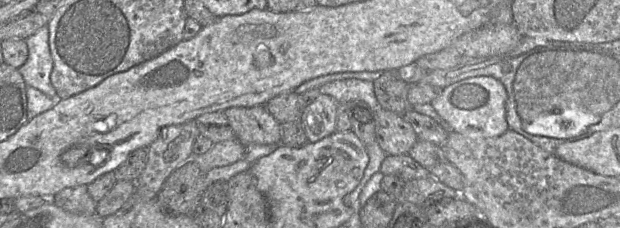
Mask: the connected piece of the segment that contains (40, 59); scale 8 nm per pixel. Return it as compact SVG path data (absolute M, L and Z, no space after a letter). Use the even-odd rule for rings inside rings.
M45 25L36 33L25 39L28 46L28 58L18 68L27 86L33 87L46 96L57 97L52 86L50 76L53 69L53 60L49 47L49 29Z

